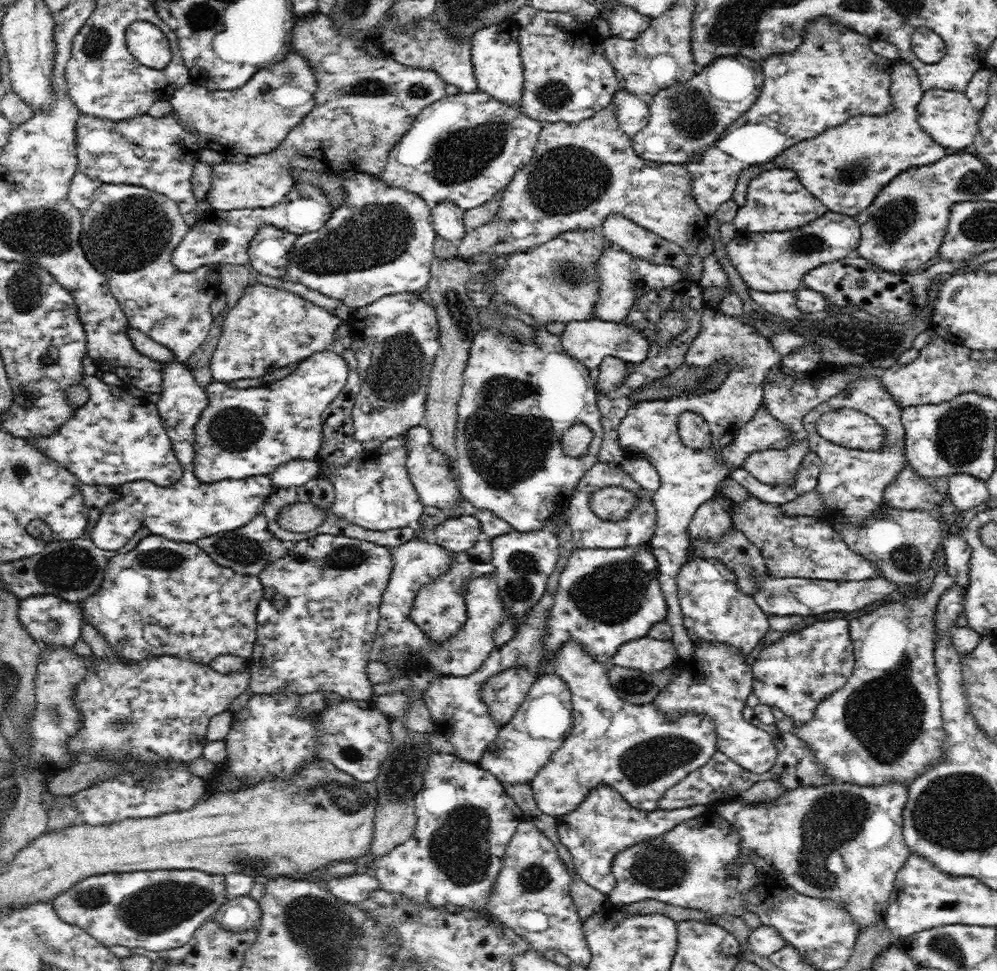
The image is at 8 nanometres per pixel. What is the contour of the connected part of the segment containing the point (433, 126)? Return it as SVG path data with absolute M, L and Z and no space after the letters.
M482 92L459 93L444 96L412 122L410 130L393 146L380 177L388 186L403 188L420 195L432 209L444 201L455 202L462 210L483 205L492 200L496 192L504 188L514 174L533 158L536 143L542 129L540 121L529 118L521 108L512 107L502 100Z

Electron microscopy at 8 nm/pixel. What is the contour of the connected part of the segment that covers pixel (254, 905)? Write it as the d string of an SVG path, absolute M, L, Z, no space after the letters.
M249 895L228 898L212 918L224 930L235 933L256 930L260 919L259 902Z

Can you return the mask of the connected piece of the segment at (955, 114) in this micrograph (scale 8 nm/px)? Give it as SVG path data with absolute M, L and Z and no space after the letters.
M944 89L926 90L917 107L917 120L924 133L945 149L954 148L961 152L971 150L978 134L980 117L981 114L973 108L971 100L963 92Z

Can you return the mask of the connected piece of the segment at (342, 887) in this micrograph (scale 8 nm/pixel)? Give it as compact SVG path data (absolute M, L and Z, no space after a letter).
M356 872L346 875L346 878L334 878L330 882L324 882L324 887L332 896L352 903L362 902L375 890L381 889L375 875Z

